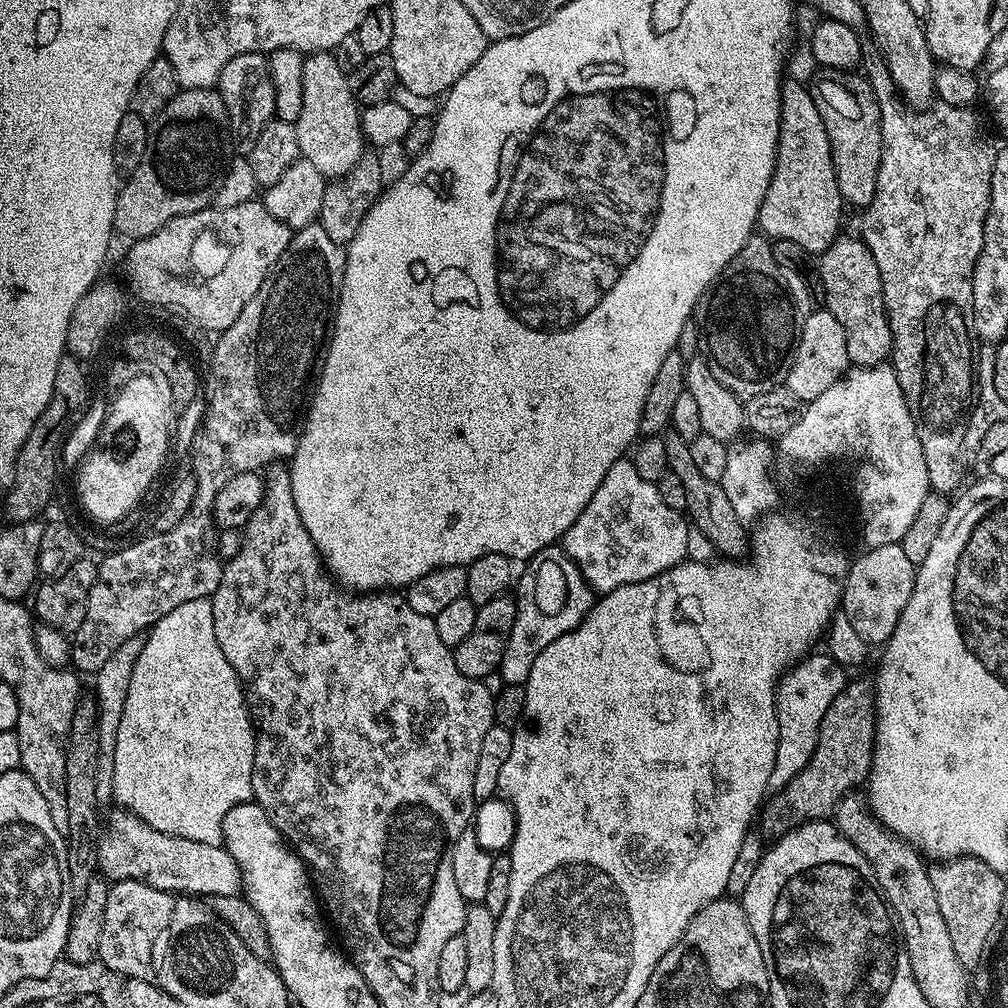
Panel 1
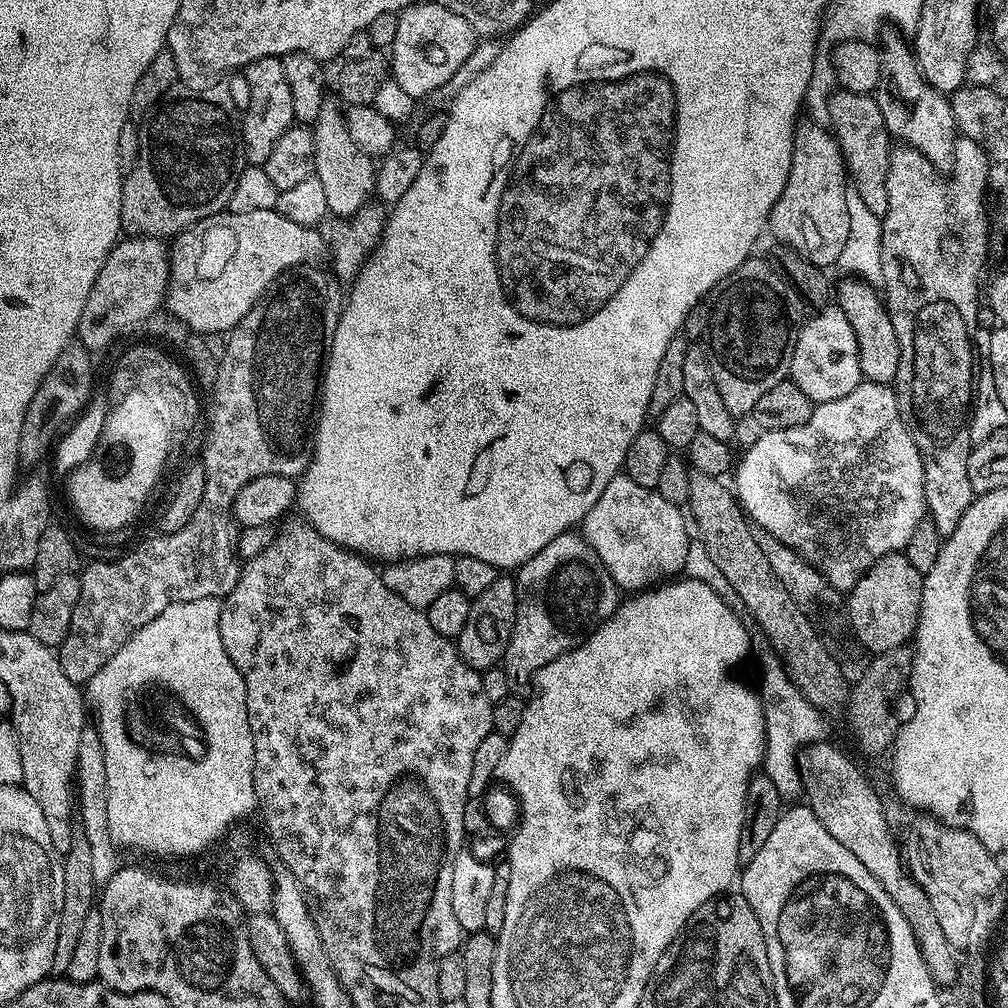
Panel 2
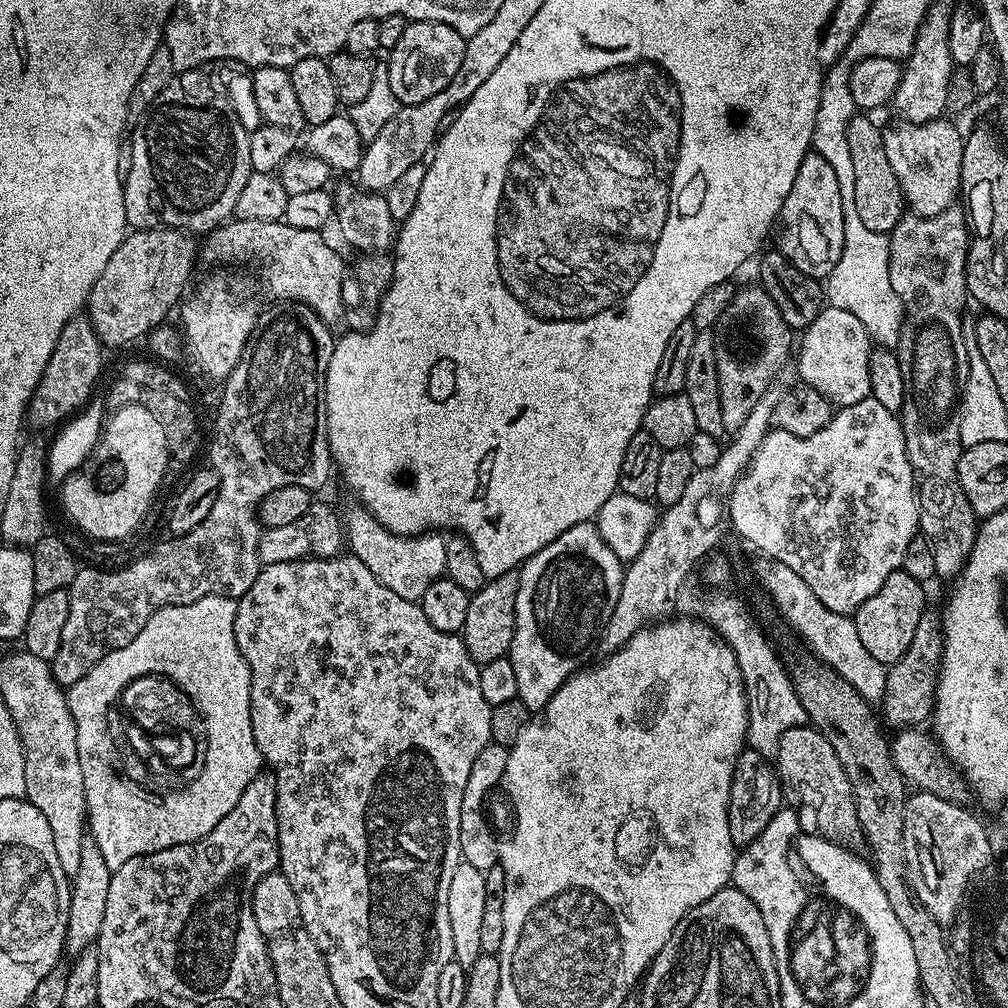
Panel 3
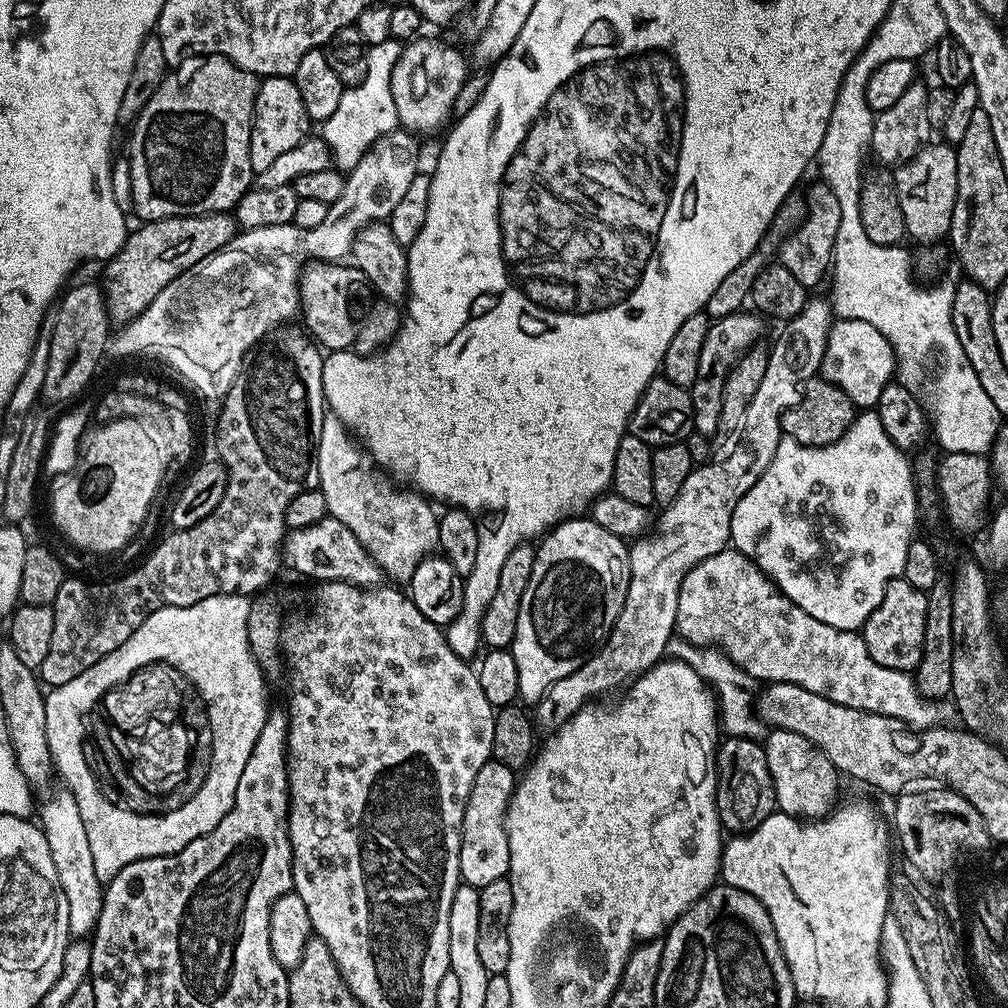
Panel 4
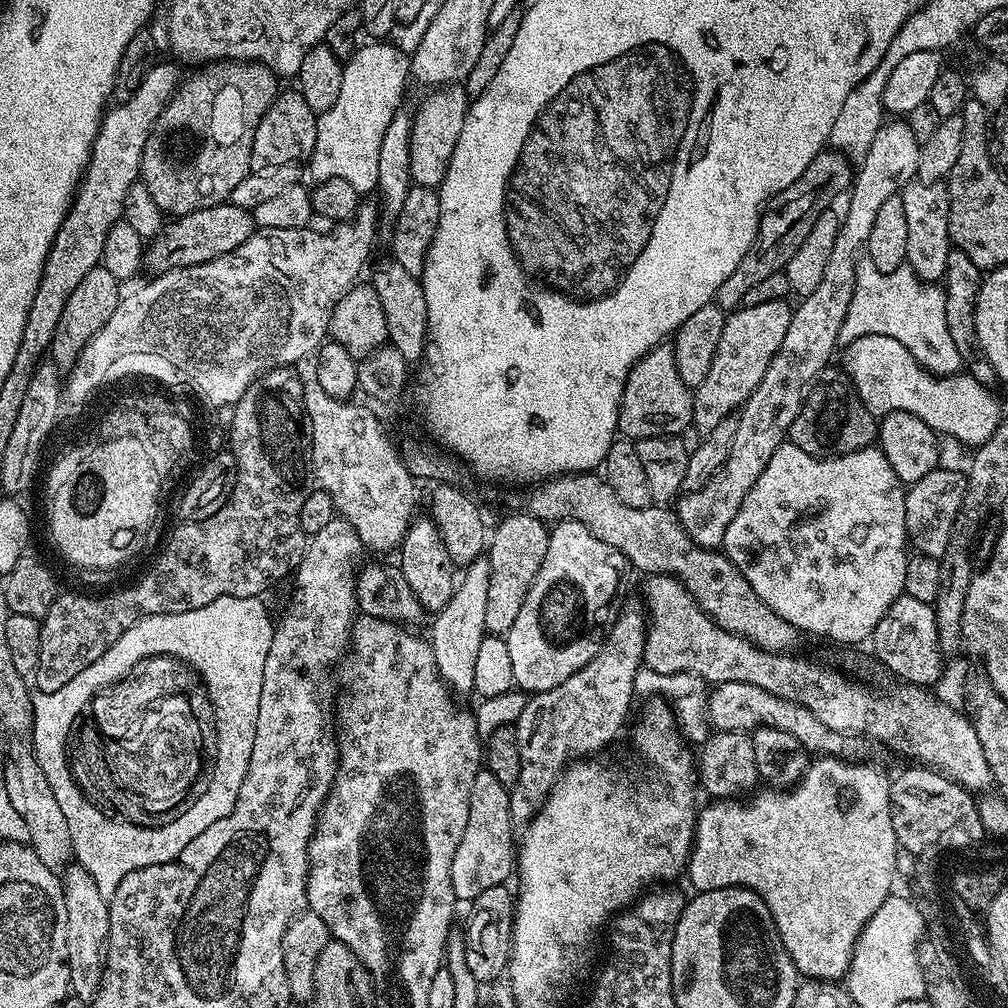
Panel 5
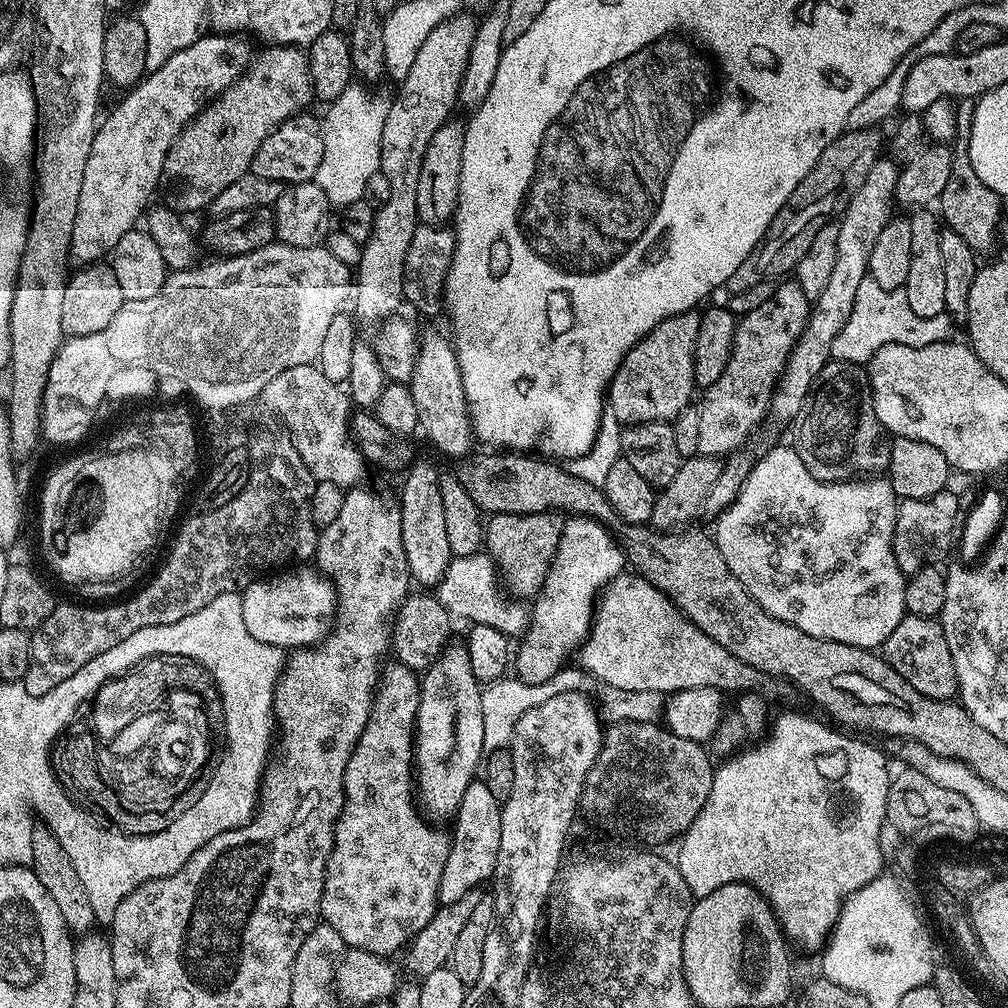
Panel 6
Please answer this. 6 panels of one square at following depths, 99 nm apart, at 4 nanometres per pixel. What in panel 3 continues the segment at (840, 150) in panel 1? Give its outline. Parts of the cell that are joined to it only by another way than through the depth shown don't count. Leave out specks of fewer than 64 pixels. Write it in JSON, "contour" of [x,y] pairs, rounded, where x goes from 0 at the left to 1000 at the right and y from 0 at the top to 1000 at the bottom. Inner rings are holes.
{"contour":[[[850,113],[841,122],[843,153],[847,160],[847,201],[851,216],[855,216],[862,228],[883,232],[899,213],[897,190],[893,188],[891,177],[883,169],[874,124],[869,124],[861,115],[864,114]]]}

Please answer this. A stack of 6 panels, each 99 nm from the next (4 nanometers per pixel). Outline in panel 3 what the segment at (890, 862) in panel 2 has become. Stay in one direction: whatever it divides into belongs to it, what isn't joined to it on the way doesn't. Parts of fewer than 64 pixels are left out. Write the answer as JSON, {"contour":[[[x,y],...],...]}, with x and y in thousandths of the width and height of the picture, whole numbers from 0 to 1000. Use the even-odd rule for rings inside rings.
{"contour":[[[803,719],[780,724],[773,734],[773,744],[768,754],[777,787],[782,789],[791,784],[798,795],[806,798],[811,819],[809,822],[813,828],[837,837],[854,830],[846,781],[826,738],[814,726]]]}

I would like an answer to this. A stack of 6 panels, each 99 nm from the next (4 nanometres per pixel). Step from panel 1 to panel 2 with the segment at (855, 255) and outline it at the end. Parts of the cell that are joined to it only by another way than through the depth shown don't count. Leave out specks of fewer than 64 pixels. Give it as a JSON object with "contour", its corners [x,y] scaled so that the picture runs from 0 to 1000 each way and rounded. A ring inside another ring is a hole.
{"contour":[[[837,276],[833,286],[828,287],[828,301],[839,312],[847,335],[851,335],[851,363],[854,374],[863,381],[884,382],[891,371],[891,331],[887,331],[887,319],[883,319],[881,307],[874,291],[864,286],[864,281],[853,276]]]}

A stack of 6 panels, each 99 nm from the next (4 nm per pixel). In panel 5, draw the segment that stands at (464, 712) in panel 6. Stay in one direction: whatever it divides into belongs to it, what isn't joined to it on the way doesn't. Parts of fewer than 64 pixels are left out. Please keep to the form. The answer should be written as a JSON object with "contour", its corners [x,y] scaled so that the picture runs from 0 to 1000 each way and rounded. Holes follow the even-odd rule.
{"contour":[[[483,555],[471,556],[463,561],[455,572],[446,597],[429,615],[427,638],[431,655],[435,657],[437,672],[449,688],[467,688],[470,683],[470,660],[473,659],[474,644],[482,630],[482,588],[486,586],[486,562]]]}

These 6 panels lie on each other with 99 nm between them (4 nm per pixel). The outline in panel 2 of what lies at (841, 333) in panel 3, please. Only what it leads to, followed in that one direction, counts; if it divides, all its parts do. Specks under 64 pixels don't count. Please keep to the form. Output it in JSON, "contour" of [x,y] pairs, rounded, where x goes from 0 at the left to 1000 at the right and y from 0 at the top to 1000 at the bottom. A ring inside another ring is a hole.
{"contour":[[[822,304],[813,307],[800,317],[793,322],[792,339],[788,343],[784,370],[786,380],[806,397],[807,402],[839,395],[839,391],[855,379],[851,363],[851,335],[847,335],[847,327],[843,327],[839,312],[835,312],[832,304]]]}

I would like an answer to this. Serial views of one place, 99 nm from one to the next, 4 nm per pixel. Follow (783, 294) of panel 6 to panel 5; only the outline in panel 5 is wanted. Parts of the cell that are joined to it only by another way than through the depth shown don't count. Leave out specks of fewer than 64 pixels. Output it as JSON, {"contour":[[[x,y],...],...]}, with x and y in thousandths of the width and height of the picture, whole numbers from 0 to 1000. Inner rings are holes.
{"contour":[[[776,297],[768,300],[738,302],[719,313],[716,335],[712,335],[712,347],[708,347],[708,359],[704,359],[704,367],[700,371],[700,376],[696,378],[696,383],[688,386],[687,391],[687,424],[694,428],[695,434],[704,431],[704,427],[708,427],[712,419],[723,416],[727,410],[737,405],[744,391],[748,391],[752,379],[756,379],[756,371],[760,371],[760,363],[768,355],[768,351],[772,351],[772,343],[776,343],[776,335],[780,335],[780,327],[784,324],[788,306],[782,301],[781,297]]]}

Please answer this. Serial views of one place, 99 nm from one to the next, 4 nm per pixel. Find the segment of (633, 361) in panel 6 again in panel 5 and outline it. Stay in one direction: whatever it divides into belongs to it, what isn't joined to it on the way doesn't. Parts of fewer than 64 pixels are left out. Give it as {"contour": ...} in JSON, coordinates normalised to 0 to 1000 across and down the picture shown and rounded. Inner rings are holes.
{"contour":[[[666,340],[646,345],[621,375],[613,411],[614,432],[628,438],[654,433],[674,433],[687,424],[687,391],[688,386],[683,385],[673,372]]]}

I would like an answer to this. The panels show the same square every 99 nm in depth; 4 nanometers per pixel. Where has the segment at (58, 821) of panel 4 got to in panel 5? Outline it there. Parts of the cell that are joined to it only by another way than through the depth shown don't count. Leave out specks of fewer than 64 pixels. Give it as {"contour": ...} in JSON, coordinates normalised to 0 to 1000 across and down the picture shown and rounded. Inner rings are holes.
{"contour":[[[68,856],[62,866],[65,891],[65,950],[69,958],[69,984],[74,991],[90,994],[94,991],[103,969],[103,951],[107,945],[109,907],[107,893],[97,887],[93,871],[79,856]]]}

